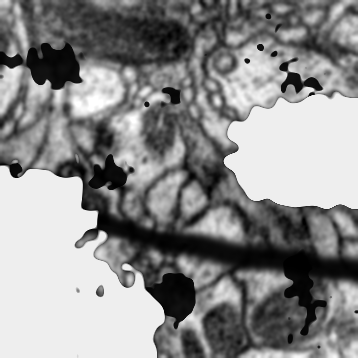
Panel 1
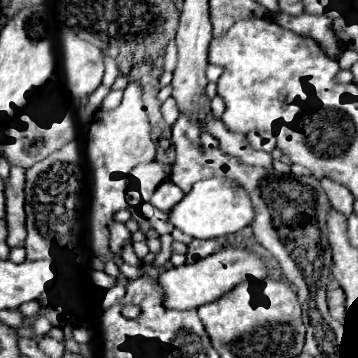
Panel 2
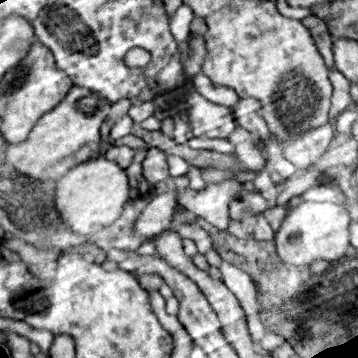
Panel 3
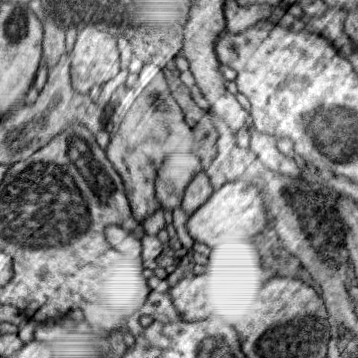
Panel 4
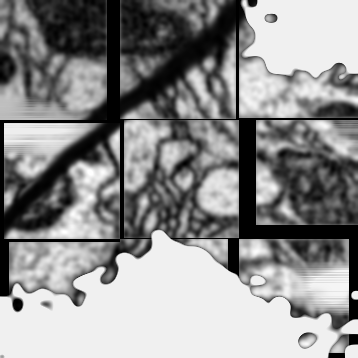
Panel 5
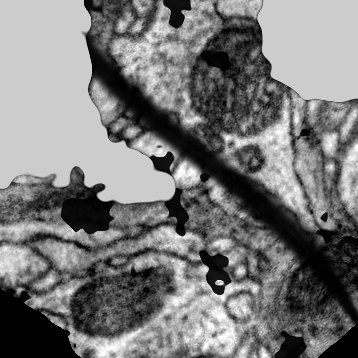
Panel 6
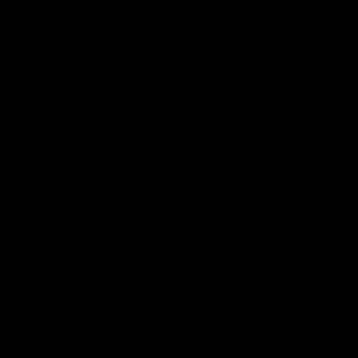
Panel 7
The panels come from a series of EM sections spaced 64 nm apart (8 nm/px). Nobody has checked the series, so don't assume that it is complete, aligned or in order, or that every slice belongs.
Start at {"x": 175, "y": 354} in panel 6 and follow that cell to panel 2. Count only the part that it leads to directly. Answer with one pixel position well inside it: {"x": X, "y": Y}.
{"x": 278, "y": 81}

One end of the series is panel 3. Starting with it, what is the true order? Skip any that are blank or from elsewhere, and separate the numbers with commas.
3, 5, 2, 4, 1, 6

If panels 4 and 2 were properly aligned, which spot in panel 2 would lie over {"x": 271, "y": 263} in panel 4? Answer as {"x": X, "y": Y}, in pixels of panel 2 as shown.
{"x": 248, "y": 257}

